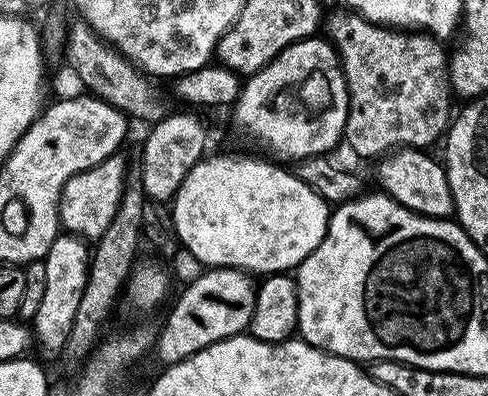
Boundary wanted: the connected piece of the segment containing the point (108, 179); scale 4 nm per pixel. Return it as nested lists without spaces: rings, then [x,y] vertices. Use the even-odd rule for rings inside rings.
[[[116,154],[65,182],[59,203],[59,222],[64,233],[81,236],[88,242],[96,242],[101,238],[101,234],[108,229],[109,222],[113,221],[121,202],[128,163],[128,157]]]

